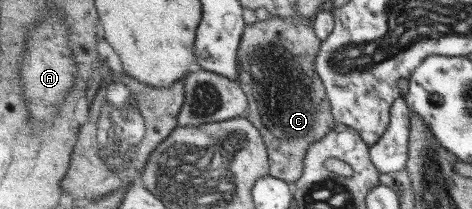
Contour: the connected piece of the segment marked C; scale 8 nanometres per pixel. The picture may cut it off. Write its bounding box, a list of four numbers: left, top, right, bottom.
[239,16,337,184]

